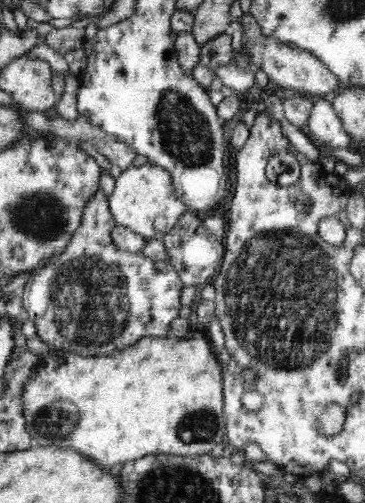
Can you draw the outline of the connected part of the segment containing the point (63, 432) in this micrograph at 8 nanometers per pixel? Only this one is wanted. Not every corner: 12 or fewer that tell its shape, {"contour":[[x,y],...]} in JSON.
{"contour":[[208,335],[81,357],[27,339],[33,446],[103,471],[223,441]]}

